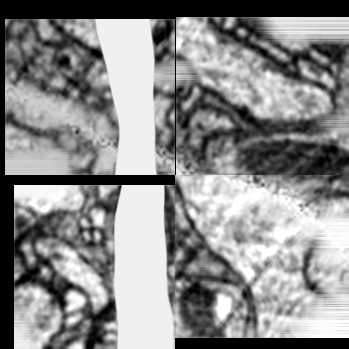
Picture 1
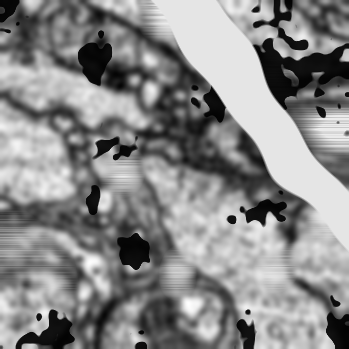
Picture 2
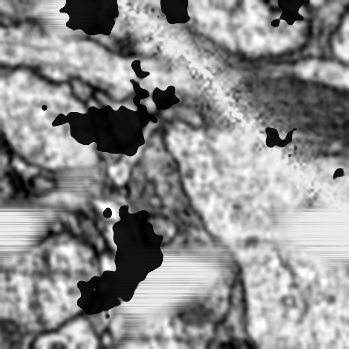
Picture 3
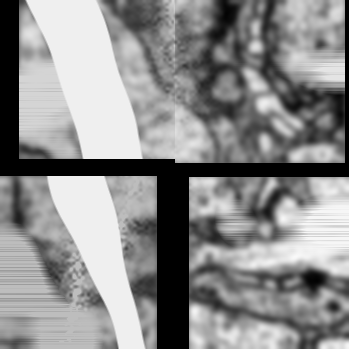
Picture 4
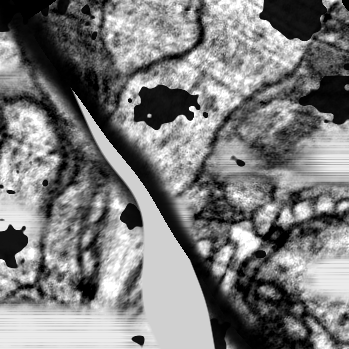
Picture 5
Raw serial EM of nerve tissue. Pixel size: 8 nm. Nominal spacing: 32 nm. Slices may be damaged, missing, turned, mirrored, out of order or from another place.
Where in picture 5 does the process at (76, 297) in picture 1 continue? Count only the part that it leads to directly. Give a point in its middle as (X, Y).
(303, 210)

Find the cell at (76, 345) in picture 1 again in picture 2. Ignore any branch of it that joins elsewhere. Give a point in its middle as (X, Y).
(91, 333)

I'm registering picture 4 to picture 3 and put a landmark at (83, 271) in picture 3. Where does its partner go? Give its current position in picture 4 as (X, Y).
(280, 41)

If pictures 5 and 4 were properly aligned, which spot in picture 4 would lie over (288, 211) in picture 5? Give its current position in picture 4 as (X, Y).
(253, 59)

